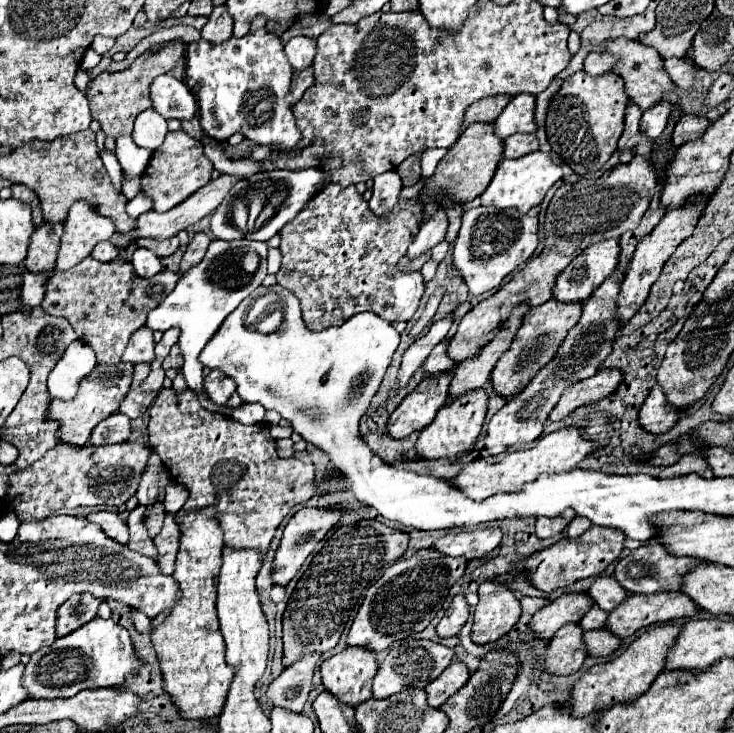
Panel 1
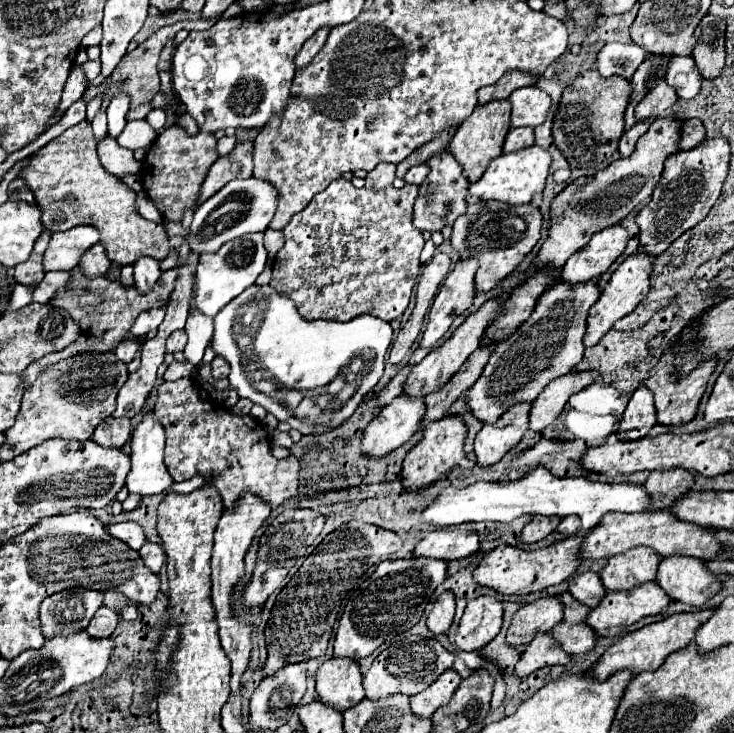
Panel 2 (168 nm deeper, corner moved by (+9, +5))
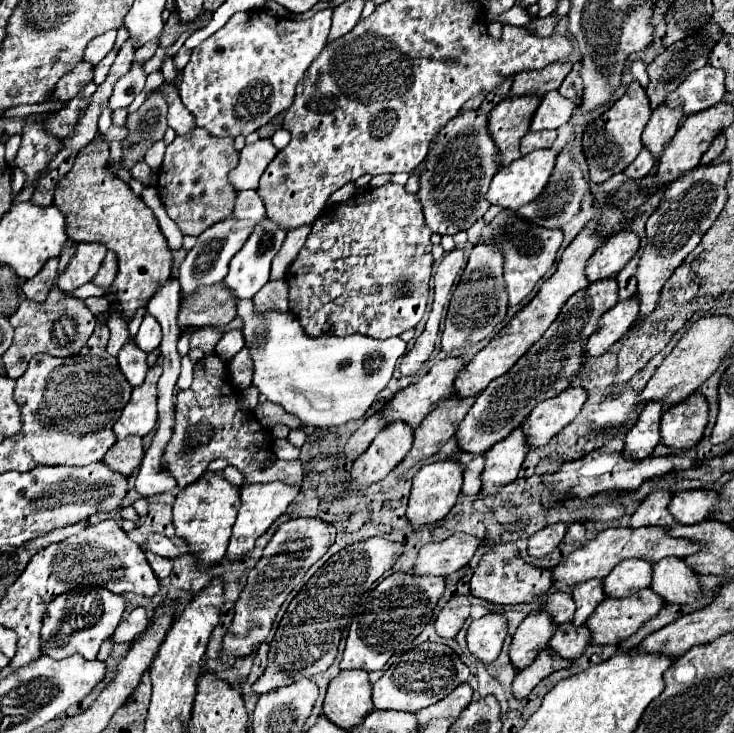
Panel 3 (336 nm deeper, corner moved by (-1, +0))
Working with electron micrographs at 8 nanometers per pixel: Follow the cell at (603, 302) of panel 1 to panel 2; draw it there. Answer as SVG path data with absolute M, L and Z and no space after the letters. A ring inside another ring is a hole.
M514 403L504 415L498 417L496 423L484 425L476 439L474 439L474 451L476 451L476 463L486 467L502 459L504 453L508 453L512 447L516 447L524 433L528 431L528 411L532 403Z

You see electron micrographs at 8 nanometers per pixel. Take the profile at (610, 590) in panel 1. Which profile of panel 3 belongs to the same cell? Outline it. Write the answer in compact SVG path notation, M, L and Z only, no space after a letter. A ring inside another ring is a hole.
M588 580L584 584L576 584L572 590L572 598L576 602L576 614L572 624L582 626L586 618L594 612L594 608L606 598L600 580Z

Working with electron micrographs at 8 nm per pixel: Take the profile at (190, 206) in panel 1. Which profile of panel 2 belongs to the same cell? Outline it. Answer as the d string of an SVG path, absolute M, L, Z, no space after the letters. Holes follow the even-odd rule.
M250 141L238 143L228 157L216 159L216 163L210 167L210 171L208 171L208 175L204 179L204 185L200 189L200 195L198 195L194 207L184 211L184 217L182 217L182 225L184 227L190 227L192 213L196 211L196 207L200 203L204 203L206 199L210 199L228 181L232 181L232 179L246 179L246 177L252 175L252 147L254 145Z

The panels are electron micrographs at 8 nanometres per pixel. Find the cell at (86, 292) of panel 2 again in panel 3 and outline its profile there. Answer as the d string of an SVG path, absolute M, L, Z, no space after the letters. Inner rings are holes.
M214 284L208 288L200 288L194 296L184 298L180 302L180 314L178 314L178 322L180 326L188 324L188 326L226 326L228 322L232 322L236 318L236 306L238 300L234 304L234 296L232 292L228 292L228 288L224 284Z

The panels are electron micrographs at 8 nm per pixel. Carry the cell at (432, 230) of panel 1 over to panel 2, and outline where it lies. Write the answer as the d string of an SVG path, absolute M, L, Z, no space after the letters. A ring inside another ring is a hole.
M444 151L436 153L434 157L428 159L430 163L430 173L420 185L420 195L414 203L414 227L420 231L440 231L444 225L452 225L458 215L466 211L466 201L464 195L468 193L468 181L462 175L462 167L456 163L456 159Z

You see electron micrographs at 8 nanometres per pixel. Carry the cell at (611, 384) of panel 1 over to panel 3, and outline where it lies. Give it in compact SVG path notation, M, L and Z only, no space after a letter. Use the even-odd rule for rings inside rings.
M566 388L566 392L556 398L544 400L536 404L530 416L520 424L526 434L528 446L544 446L548 444L566 424L570 424L586 402L584 388Z

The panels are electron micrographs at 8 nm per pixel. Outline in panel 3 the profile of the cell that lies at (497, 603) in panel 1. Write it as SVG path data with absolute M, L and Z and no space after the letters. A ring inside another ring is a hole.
M486 614L474 620L468 628L468 650L484 664L500 656L506 638L506 618L502 614Z

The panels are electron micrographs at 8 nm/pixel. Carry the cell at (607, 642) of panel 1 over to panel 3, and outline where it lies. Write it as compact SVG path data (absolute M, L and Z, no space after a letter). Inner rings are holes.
M560 624L556 626L556 632L554 636L550 638L548 646L562 658L568 658L568 660L574 660L578 658L584 648L588 646L588 636L590 636L590 630L586 626L574 626L574 624Z

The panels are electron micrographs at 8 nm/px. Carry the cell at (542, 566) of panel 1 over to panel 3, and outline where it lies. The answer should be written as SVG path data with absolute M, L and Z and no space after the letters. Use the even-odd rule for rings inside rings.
M498 544L490 552L486 552L480 560L480 564L474 570L474 576L470 580L470 594L476 598L482 598L492 604L520 604L520 602L532 602L546 594L552 588L552 572L550 570L540 570L530 564L526 564L520 554L516 544Z

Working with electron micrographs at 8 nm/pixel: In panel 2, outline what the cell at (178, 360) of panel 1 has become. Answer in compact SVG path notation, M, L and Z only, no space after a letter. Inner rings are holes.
M180 329L180 331L174 331L170 337L168 337L168 343L166 343L166 351L168 353L176 353L176 351L182 351L186 345L186 331Z

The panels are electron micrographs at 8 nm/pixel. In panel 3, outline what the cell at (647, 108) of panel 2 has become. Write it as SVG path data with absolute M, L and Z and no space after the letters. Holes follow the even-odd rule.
M660 104L654 112L652 118L642 134L642 142L644 148L648 148L654 156L654 160L658 160L666 148L666 144L670 144L670 140L674 138L678 126L682 120L682 110L676 108L668 108L666 104Z

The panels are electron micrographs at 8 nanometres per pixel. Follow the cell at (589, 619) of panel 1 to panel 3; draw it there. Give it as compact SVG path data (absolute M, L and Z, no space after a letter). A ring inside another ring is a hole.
M546 592L544 596L540 596L540 604L542 610L548 612L556 624L572 622L576 612L574 600L568 592Z

